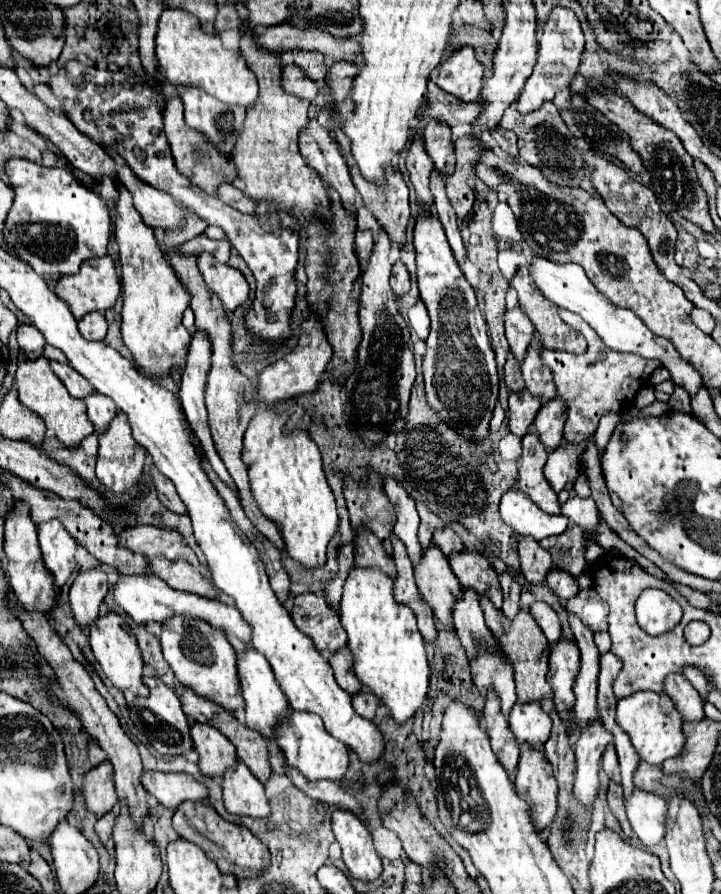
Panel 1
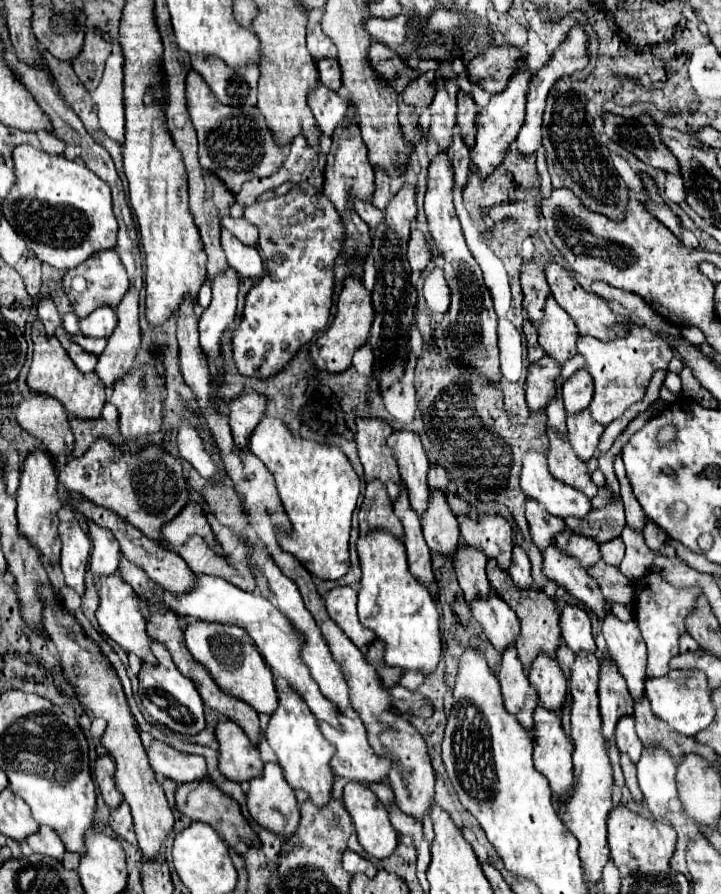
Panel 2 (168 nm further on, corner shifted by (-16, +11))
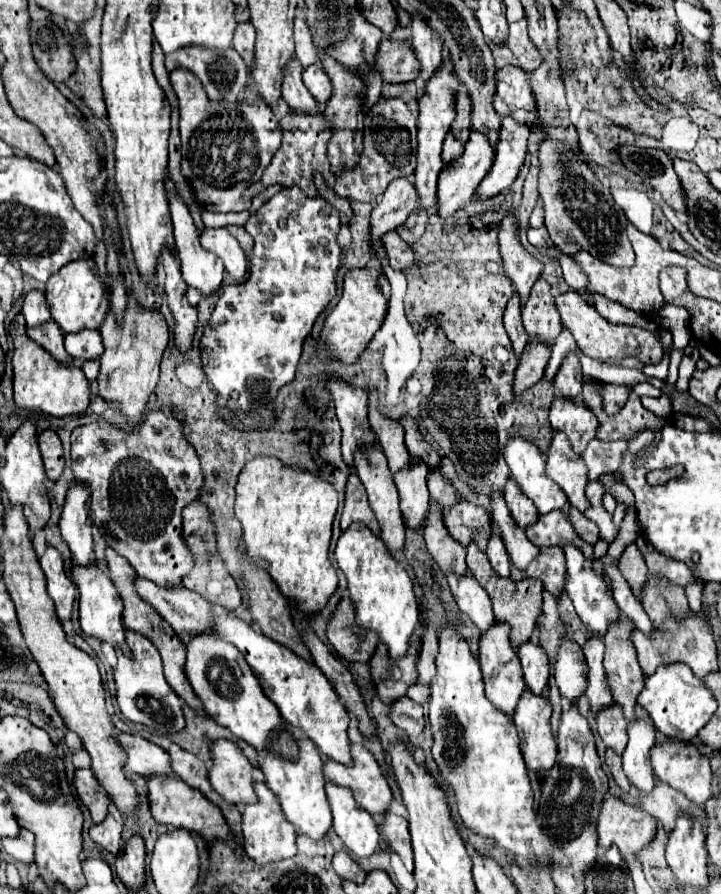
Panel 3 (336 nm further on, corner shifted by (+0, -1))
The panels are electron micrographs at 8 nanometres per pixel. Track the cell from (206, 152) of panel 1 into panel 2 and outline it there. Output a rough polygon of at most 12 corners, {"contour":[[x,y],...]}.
{"contour":[[194,70],[186,104],[200,166],[232,194],[286,154],[258,108],[220,104]]}

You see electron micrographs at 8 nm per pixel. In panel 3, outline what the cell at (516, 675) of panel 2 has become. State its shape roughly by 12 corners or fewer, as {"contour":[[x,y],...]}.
{"contour":[[508,624],[480,634],[488,700],[512,716],[526,686]]}

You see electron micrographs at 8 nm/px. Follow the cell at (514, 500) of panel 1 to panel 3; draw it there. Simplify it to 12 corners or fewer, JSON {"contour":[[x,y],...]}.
{"contour":[[512,436],[504,448],[510,476],[540,514],[568,498],[544,476],[544,454]]}

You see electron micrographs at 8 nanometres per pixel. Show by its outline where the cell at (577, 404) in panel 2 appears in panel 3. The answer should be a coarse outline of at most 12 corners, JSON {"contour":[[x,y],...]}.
{"contour":[[568,354],[554,378],[558,396],[580,396],[584,376]]}

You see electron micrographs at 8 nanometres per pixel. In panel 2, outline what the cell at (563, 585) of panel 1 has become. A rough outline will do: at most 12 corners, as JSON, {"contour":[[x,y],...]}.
{"contour":[[568,528],[554,542],[582,568],[600,560],[598,544]]}

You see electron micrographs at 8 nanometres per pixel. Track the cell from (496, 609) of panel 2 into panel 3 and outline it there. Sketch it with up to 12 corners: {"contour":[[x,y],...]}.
{"contour":[[448,574],[460,612],[480,628],[494,622],[488,592],[472,578]]}

